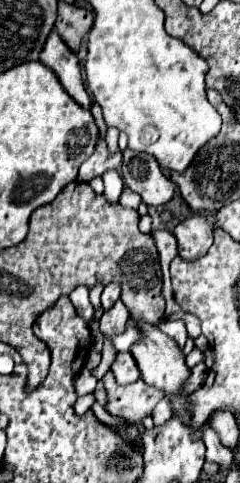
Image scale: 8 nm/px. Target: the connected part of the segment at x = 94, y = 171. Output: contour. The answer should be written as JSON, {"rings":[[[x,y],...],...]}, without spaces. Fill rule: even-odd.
{"rings":[[[100,141],[94,149],[94,153],[82,163],[80,167],[80,173],[78,173],[78,181],[90,181],[92,177],[98,177],[98,175],[104,175],[106,171],[114,169],[114,171],[120,171],[120,165],[122,165],[123,156],[120,153],[112,155],[106,147],[104,141]]]}

